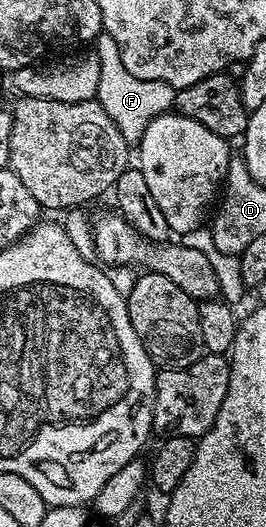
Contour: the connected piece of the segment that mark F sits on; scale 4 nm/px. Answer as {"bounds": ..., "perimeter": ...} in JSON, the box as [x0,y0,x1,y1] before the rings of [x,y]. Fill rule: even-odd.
{"bounds":[95,32,175,143],"perimeter":[[[102,32],[95,42],[95,52],[99,59],[99,87],[96,101],[101,104],[103,111],[111,115],[115,127],[130,143],[140,141],[148,123],[163,113],[170,112],[175,105],[175,90],[172,85],[162,81],[139,79],[123,67],[123,59],[119,55],[119,43],[109,33]]]}

